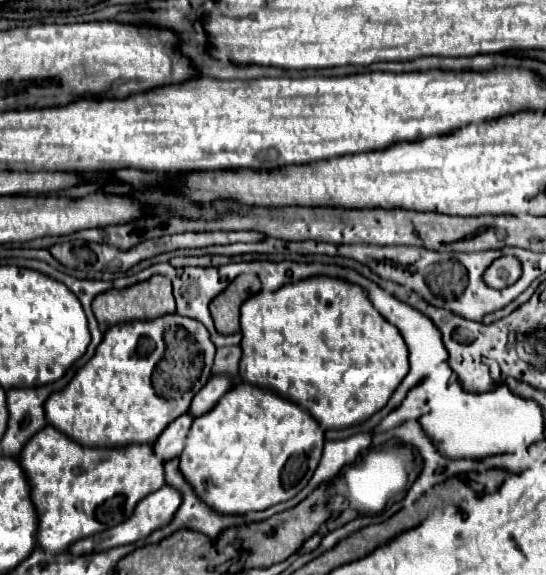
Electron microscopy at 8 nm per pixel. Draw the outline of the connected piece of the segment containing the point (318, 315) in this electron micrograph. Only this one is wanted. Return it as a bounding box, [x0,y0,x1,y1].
[238,276,408,430]

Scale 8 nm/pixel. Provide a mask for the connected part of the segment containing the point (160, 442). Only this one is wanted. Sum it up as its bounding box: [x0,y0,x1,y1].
[154,414,192,462]

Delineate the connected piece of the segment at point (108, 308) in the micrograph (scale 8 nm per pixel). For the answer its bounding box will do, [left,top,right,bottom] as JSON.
[92,276,176,332]

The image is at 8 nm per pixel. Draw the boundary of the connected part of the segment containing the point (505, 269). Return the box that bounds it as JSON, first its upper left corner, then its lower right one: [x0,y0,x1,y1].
[484,256,520,288]

